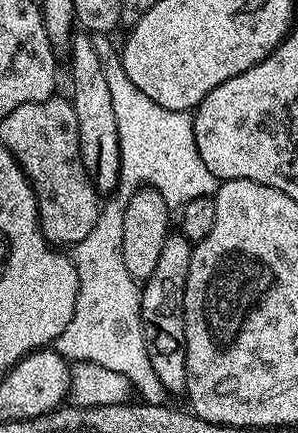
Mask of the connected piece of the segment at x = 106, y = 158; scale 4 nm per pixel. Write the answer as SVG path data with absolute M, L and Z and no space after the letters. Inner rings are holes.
M78 32L71 37L68 47L70 74L74 77L72 101L78 120L80 148L86 171L94 181L99 195L117 191L120 176L120 136L116 128L116 114L112 109L112 95L108 92L108 80L104 76L102 61L95 39L89 33Z

